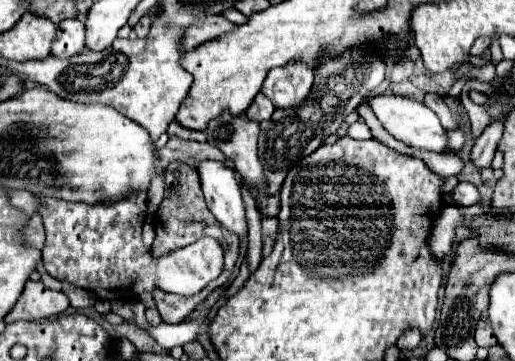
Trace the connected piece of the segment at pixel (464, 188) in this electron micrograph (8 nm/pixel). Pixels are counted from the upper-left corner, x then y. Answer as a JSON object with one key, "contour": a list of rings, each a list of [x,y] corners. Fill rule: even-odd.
{"contour":[[[459,182],[457,188],[453,190],[453,194],[445,194],[443,198],[445,198],[447,204],[459,202],[461,206],[473,206],[473,204],[477,204],[481,200],[481,194],[479,194],[479,190],[477,190],[475,184],[471,184],[471,182]]]}

